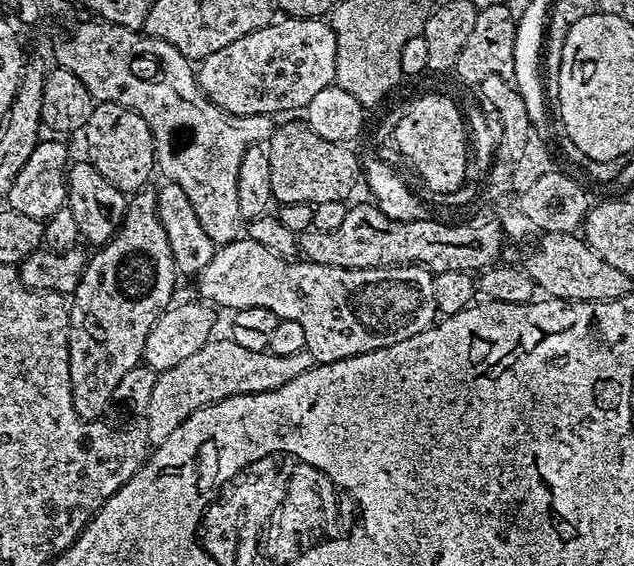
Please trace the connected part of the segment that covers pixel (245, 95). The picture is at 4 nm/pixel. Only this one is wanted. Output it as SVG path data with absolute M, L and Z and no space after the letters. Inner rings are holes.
M281 17L263 29L239 37L231 45L211 53L200 60L196 68L197 85L201 92L224 109L228 115L272 115L277 111L300 112L319 93L319 89L330 86L335 79L337 43L333 39L332 26L324 18L295 19Z

